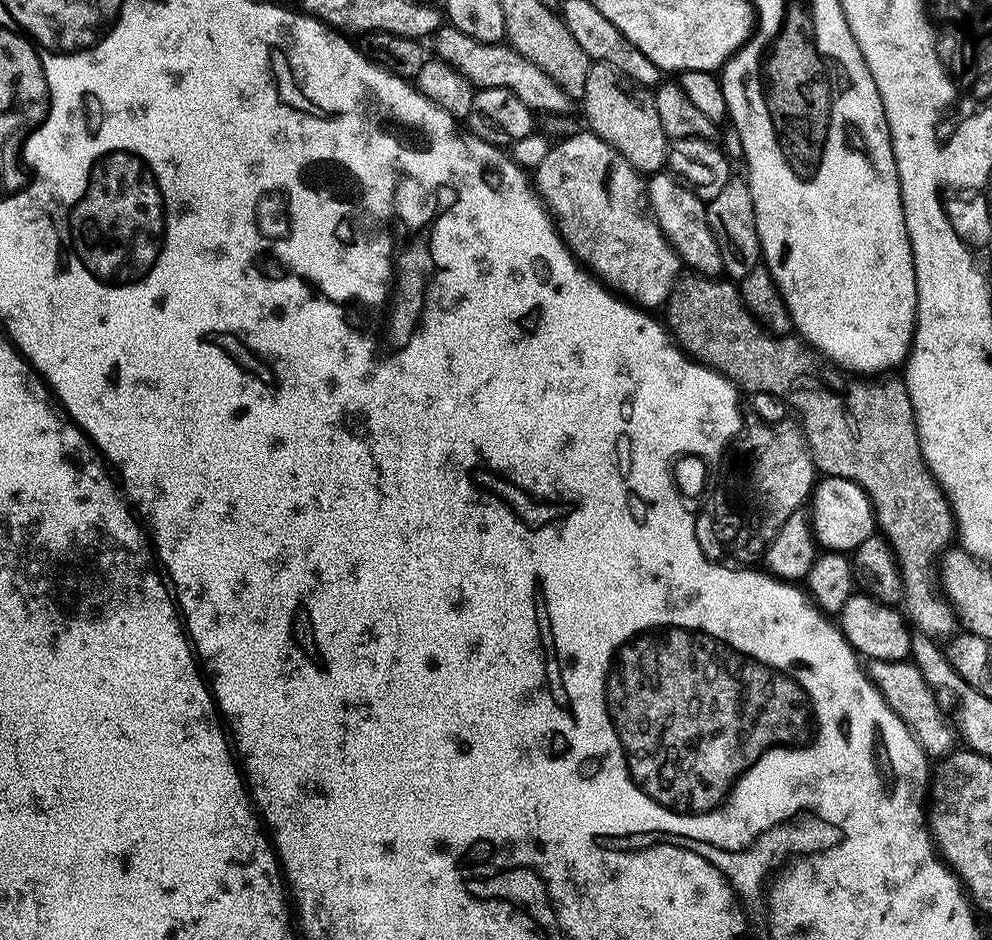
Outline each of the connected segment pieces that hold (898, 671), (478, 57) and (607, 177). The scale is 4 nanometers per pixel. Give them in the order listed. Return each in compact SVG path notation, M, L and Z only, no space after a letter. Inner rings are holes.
M869 660L866 664L866 671L872 683L882 694L882 698L890 706L890 710L894 710L894 714L898 714L898 718L906 722L906 726L919 742L920 749L929 758L943 758L957 747L958 733L953 721L940 708L935 694L915 663L908 660L902 662Z
M445 26L439 28L434 37L436 43L435 59L446 62L458 70L458 74L465 76L478 90L510 90L526 102L526 106L533 114L550 112L556 116L564 116L574 104L573 97L564 90L548 74L538 70L530 58L522 58L518 50L514 50L507 43L487 44L478 42L478 38L470 38L470 34L462 34L462 30Z
M583 130L569 140L557 143L534 171L534 187L544 201L548 215L572 255L587 268L605 288L634 302L645 310L663 309L676 291L682 275L682 261L662 231L648 199L648 180L614 146L602 142L591 130Z

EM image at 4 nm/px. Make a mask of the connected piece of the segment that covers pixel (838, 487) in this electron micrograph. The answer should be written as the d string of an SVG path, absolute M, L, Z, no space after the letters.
M824 476L817 483L810 497L810 519L812 522L812 533L816 535L816 543L821 549L828 552L843 552L845 554L855 553L857 548L862 546L862 542L870 542L872 536L877 535L876 511L862 486L850 482L846 478L834 478Z

